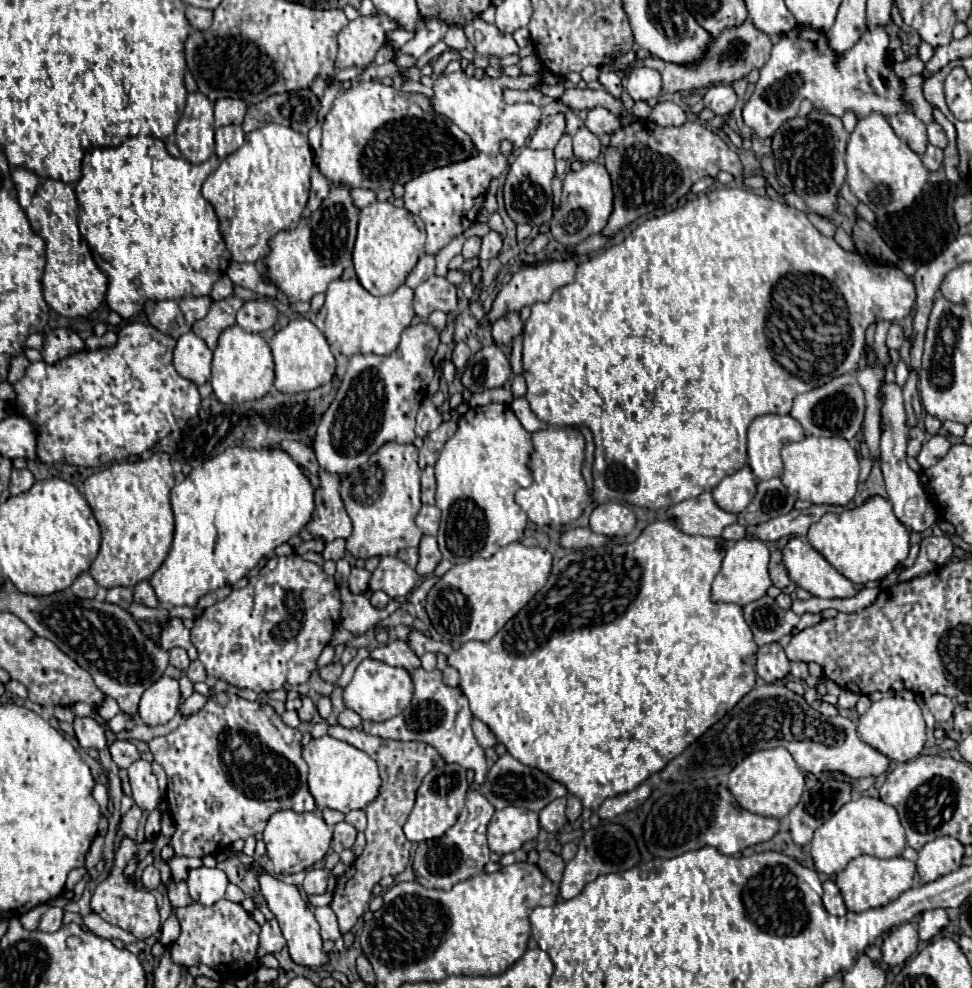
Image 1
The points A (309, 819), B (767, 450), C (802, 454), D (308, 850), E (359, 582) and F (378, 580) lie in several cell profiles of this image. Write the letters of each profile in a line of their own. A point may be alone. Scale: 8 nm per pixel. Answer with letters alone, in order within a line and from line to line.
A D
B
C
E
F

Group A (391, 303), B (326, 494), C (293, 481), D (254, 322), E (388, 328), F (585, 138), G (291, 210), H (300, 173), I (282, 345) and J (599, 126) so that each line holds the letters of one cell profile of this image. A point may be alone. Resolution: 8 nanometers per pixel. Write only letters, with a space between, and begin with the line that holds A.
A E
B
C
D
F
G H
I
J

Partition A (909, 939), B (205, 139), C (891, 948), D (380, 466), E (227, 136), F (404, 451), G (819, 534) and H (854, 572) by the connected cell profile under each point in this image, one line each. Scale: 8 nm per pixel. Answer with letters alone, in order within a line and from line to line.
A C
B
D F
E
G H

